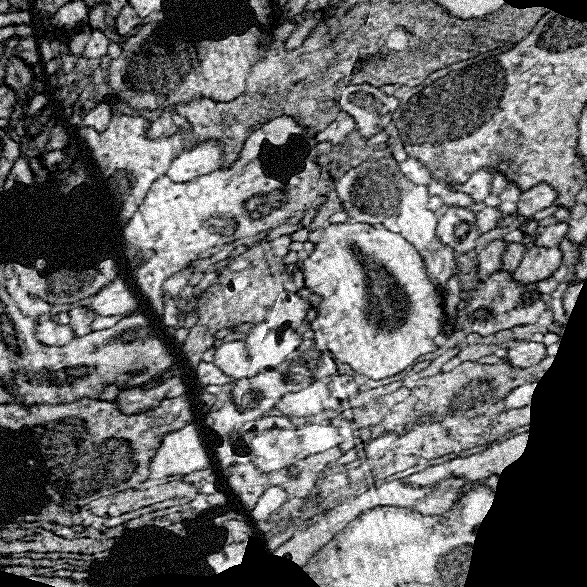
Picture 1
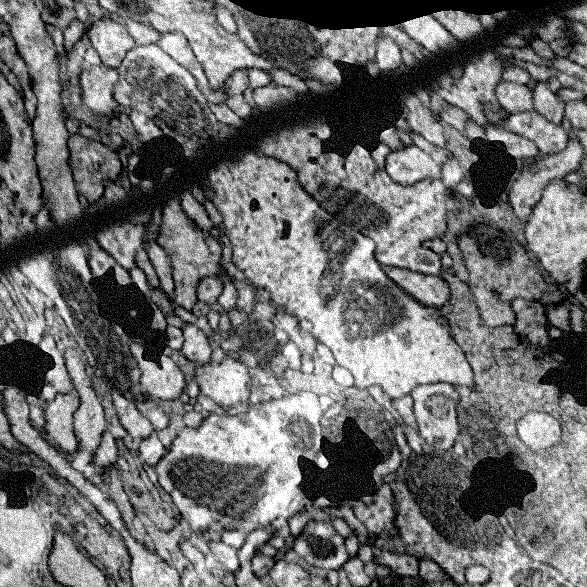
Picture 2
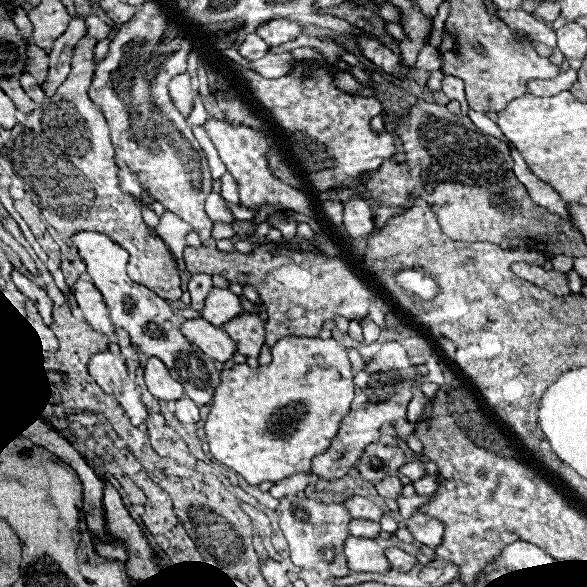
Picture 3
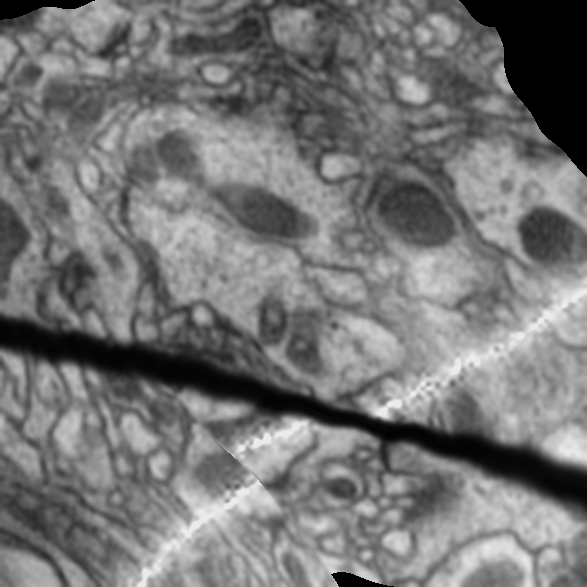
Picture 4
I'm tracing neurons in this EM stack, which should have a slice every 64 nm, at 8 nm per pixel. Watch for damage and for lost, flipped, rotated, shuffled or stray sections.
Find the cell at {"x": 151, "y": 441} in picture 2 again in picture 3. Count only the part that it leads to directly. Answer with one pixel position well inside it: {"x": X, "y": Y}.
{"x": 188, "y": 413}

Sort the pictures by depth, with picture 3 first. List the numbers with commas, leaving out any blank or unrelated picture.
3, 1, 4, 2

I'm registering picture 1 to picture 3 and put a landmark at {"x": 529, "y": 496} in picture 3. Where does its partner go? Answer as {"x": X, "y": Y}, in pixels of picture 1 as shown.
{"x": 544, "y": 98}

